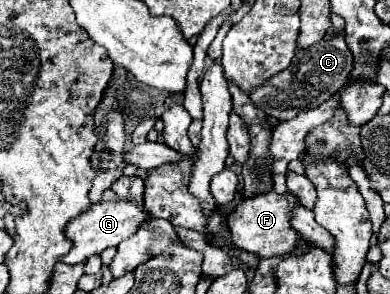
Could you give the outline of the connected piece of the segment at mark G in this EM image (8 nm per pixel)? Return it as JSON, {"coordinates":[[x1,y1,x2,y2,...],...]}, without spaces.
{"coordinates":[[117,198,115,202,97,202,93,204,87,212,83,212,81,216,77,216,75,220,71,220,67,224,67,238,73,240,73,248,67,256,63,256,61,260,67,264,79,264,83,260,87,260,93,254,101,254,105,248,109,246,119,246,123,240,127,240,129,236,133,236,133,232,137,232,139,224,149,216,149,212,139,206,133,204,133,200,121,200]]}

